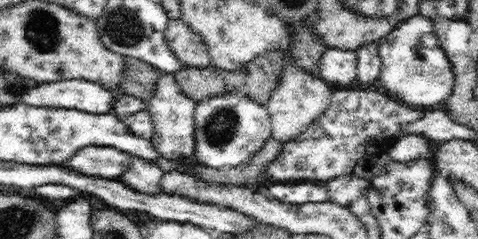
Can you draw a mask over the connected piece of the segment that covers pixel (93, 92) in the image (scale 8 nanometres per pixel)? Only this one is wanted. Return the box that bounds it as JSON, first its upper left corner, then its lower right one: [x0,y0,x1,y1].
[19,79,118,114]

